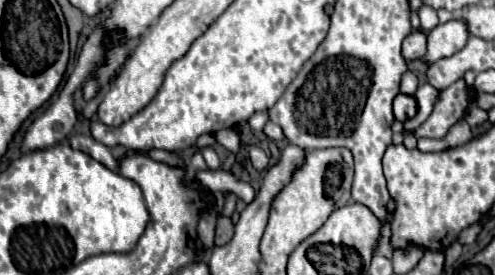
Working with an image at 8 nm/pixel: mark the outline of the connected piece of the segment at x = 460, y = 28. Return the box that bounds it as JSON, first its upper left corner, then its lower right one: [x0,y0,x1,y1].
[425,20,467,64]

